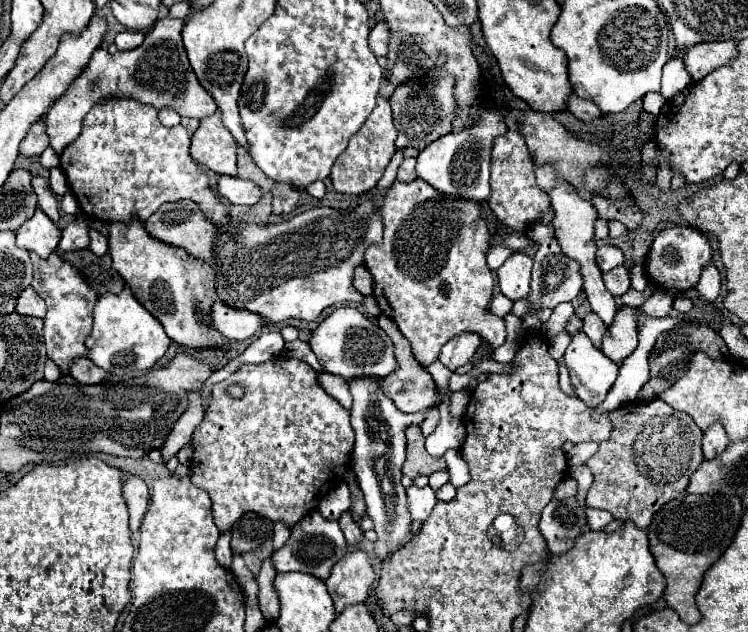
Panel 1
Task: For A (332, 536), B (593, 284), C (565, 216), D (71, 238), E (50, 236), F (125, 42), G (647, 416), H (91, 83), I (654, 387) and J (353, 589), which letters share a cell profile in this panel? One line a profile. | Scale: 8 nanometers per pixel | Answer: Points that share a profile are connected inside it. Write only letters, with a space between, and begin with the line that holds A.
A
B C
D
E
F
G
H
I
J

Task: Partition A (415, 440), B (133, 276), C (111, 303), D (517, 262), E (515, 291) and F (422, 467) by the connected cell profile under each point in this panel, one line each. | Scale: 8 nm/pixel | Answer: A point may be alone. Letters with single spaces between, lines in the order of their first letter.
A F
B
C
D E

